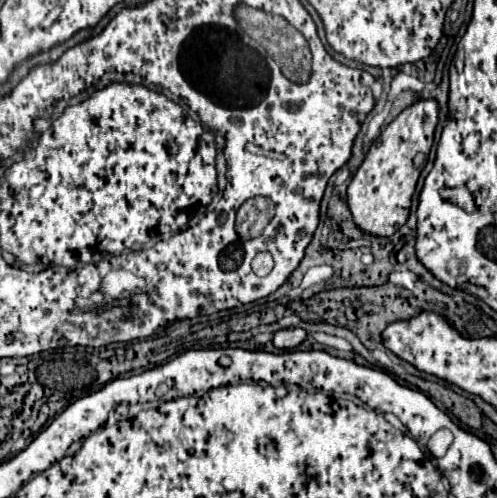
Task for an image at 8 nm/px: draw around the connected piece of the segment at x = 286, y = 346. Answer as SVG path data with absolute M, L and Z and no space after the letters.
M284 328L284 330L278 330L274 332L274 338L272 338L272 344L280 350L292 350L296 348L302 340L306 338L306 332L302 328Z

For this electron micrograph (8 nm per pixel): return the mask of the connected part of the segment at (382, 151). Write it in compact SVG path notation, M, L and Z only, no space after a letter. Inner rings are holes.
M418 100L404 108L372 144L362 166L356 170L348 186L348 206L356 226L372 236L392 236L408 220L412 194L420 176L420 168L414 166L418 152L428 154L434 142L434 130L438 124L438 102Z

